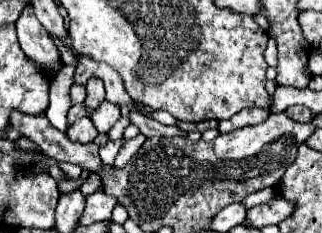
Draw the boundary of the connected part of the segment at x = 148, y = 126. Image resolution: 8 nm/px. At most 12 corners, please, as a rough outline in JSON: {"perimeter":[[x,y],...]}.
{"perimeter":[[130,111],[130,121],[144,137],[184,135],[178,127]]}

